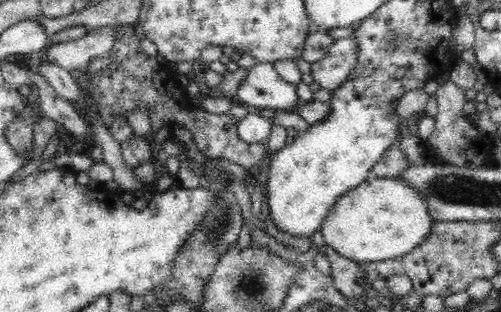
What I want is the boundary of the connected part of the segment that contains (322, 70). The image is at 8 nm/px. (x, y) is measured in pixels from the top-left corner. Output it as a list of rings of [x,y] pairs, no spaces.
[[[355,37],[337,39],[329,53],[311,64],[311,75],[321,89],[337,89],[352,72],[357,63]]]

